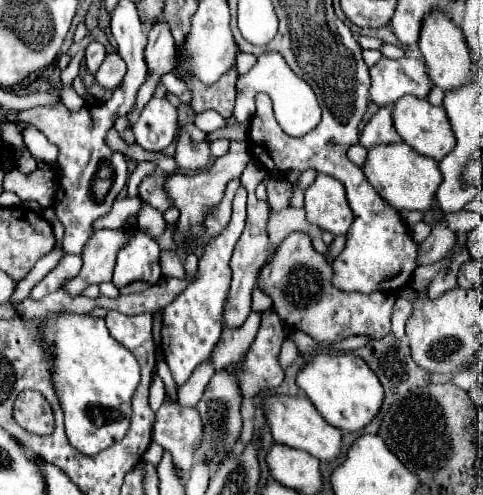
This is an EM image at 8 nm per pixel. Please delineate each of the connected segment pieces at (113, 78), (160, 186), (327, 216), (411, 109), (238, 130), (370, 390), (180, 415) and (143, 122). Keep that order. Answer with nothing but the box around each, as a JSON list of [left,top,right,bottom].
[[95,54,125,90],[139,174,173,212],[305,174,353,234],[393,96,455,162],[207,122,249,142],[297,352,383,432],[153,398,201,472],[133,98,177,152]]

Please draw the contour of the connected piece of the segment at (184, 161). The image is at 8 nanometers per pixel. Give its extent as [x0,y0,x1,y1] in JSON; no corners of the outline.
[175,132,213,172]

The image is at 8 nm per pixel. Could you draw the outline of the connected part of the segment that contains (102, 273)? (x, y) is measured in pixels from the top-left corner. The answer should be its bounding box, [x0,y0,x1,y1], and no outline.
[63,230,131,296]

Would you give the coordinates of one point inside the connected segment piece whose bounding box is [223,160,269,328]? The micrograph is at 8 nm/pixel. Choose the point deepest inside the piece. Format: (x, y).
(250, 254)

